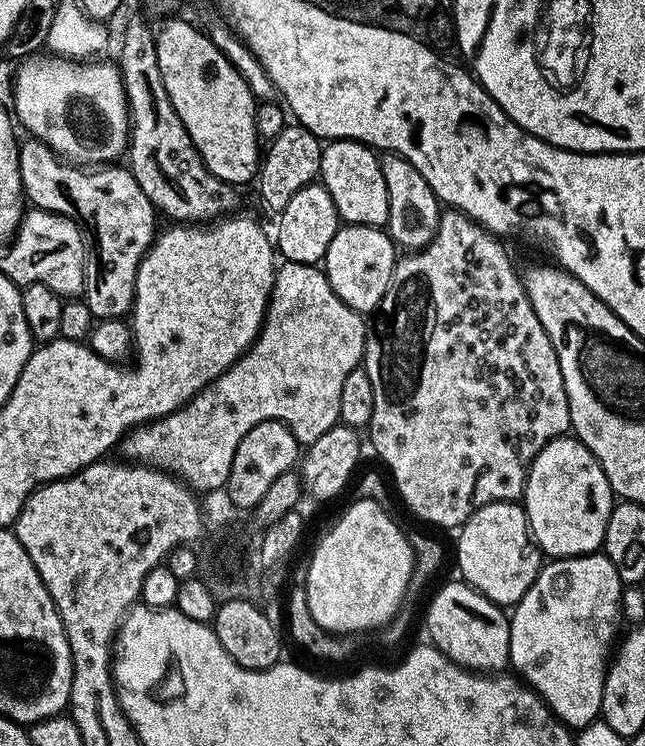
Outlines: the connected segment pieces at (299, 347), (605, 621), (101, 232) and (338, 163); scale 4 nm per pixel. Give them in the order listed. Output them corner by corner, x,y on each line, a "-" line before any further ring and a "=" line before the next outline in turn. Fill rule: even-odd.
281,263
272,281
272,295
268,297
268,311
264,325
252,347
231,364
213,384
207,384
195,398
188,400
178,410
166,414
149,424
137,424
122,441
122,449
129,461
170,472
183,480
197,493
223,489
228,482
230,462
238,442
258,426
258,422
277,420
294,434
297,444
307,446
318,442
326,430
340,423
342,382
350,370
361,367
366,341
366,320
356,312
330,286
323,271
315,264
=
599,551
587,556
561,556
549,559
541,567
530,590
526,590
511,609
508,622
511,667
517,668
519,679
547,704
553,717
569,729
583,730
589,724
597,723
600,716
604,679
618,640
616,627
622,624
621,591
618,570
614,570
614,562
610,562
608,556
=
40,140
25,141
20,144
20,177
27,203
74,221
83,232
87,245
84,305
96,320
127,317
136,296
138,266
153,242
152,223
158,219
150,198
142,194
142,186
127,167
73,166
=
358,140
327,141
320,159
319,179
330,198
334,198
334,206
344,224
361,224
371,228
387,225
388,195
382,160
369,145

